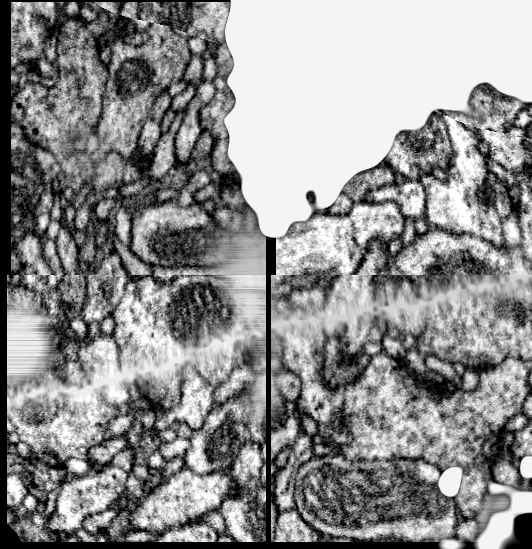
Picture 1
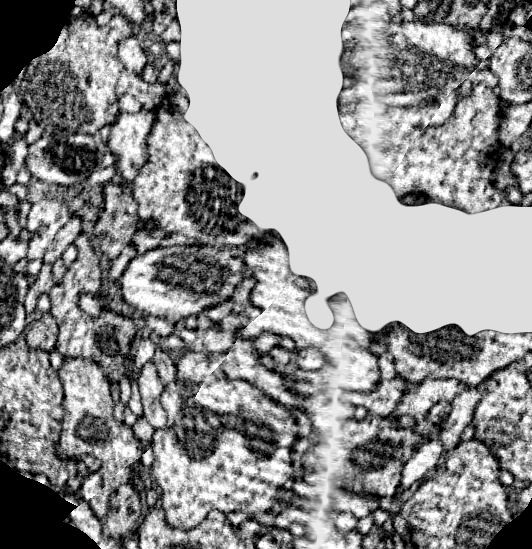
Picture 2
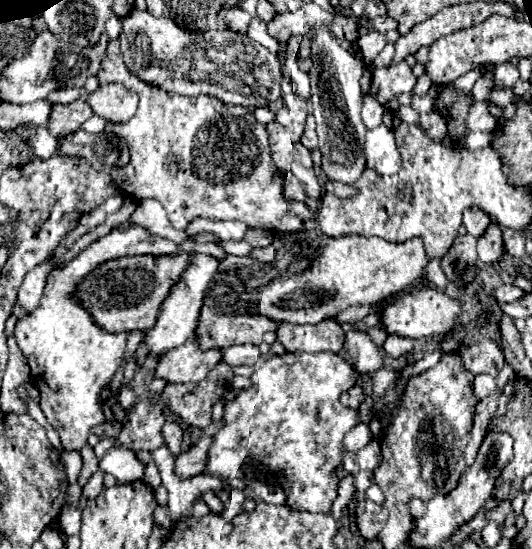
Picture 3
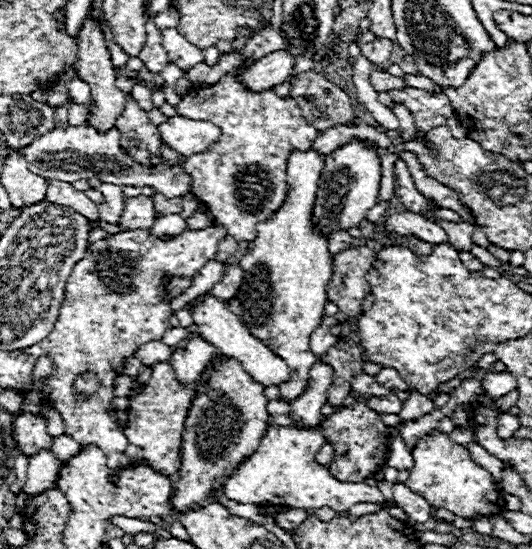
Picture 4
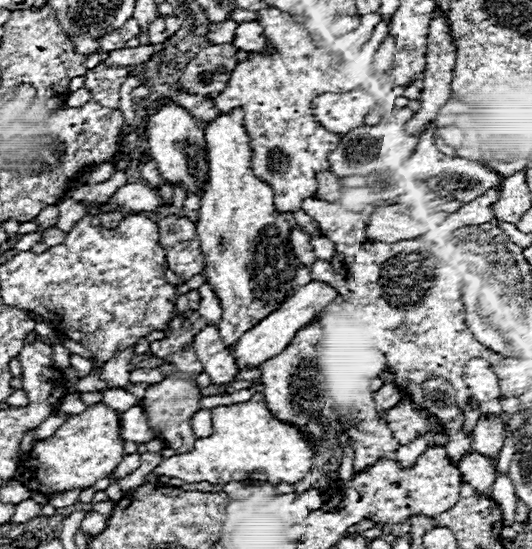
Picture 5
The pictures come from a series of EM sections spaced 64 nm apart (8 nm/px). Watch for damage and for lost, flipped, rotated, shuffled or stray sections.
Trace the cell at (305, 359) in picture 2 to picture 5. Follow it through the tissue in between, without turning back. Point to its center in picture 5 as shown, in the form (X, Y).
(210, 309)

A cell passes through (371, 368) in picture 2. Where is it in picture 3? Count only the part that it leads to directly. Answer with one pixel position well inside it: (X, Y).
(297, 277)

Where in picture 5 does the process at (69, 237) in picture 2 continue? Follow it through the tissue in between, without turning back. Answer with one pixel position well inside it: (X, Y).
(135, 56)

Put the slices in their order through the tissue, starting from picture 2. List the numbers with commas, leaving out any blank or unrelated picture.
2, 1, 4, 5, 3

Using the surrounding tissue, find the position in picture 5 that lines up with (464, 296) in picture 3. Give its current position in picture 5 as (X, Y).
(173, 80)

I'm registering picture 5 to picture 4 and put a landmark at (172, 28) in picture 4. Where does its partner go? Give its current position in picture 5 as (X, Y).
(367, 19)

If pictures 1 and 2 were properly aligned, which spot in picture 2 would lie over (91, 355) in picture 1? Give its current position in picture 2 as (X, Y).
(109, 150)

